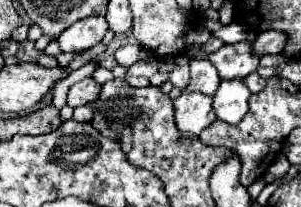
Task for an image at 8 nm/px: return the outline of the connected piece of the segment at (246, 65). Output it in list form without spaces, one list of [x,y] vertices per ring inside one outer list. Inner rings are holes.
[[[248,40],[238,44],[224,44],[220,50],[212,54],[204,54],[202,50],[192,50],[194,58],[208,58],[218,70],[220,80],[234,80],[244,78],[258,68],[256,58],[248,54]]]

